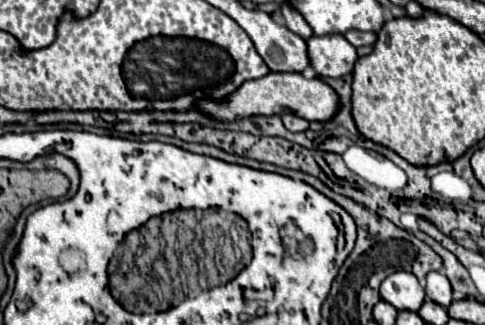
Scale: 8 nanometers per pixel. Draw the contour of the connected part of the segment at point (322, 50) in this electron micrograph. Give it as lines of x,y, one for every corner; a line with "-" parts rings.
323,35
307,39
309,63
321,77
343,77
353,71
357,49
343,35

